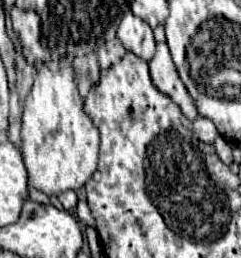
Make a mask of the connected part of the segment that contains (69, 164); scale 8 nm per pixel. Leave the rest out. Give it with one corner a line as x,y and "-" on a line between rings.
63,60
63,68
59,72
51,72
45,64
37,68
33,88
25,100
21,140
29,186
45,194
57,196
65,190
79,190
97,170
99,130
83,110
71,60

